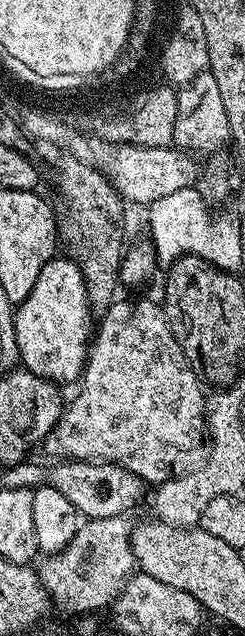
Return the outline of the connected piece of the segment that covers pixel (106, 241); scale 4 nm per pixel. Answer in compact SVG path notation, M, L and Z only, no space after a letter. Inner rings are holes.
M64 160L59 169L59 193L63 196L63 205L67 208L67 217L71 221L60 220L57 233L67 240L69 256L79 266L81 275L87 284L87 298L91 312L102 315L117 299L115 288L120 288L119 265L123 262L123 208L125 202L119 192L109 184L96 169L85 163Z

